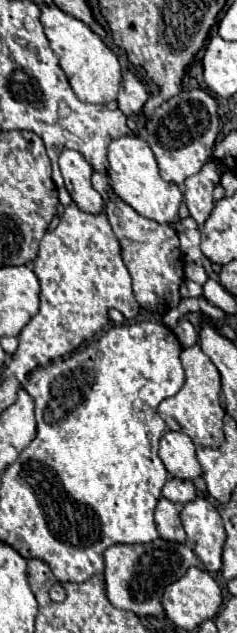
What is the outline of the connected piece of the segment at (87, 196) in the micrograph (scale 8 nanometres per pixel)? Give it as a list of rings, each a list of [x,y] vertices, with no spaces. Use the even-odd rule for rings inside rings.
[[[64,150],[60,154],[60,172],[64,186],[74,204],[88,214],[100,214],[104,210],[102,196],[92,188],[92,166],[76,150]]]

